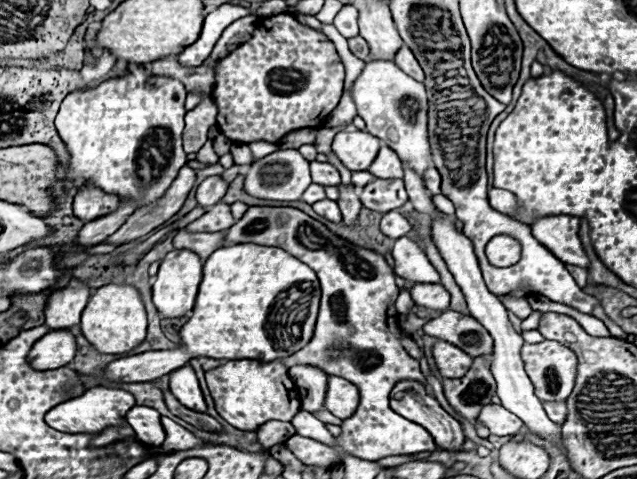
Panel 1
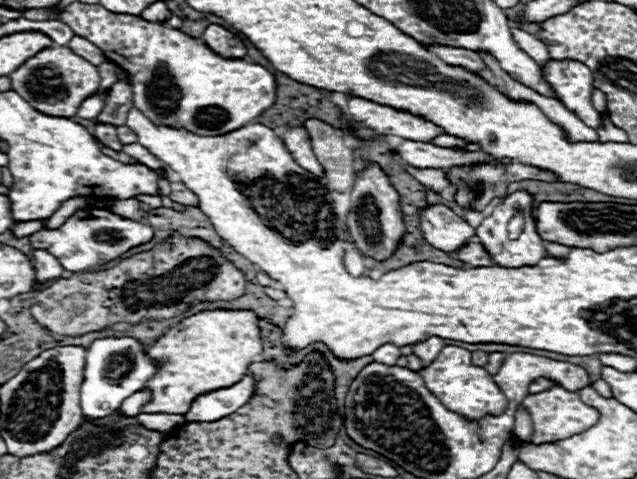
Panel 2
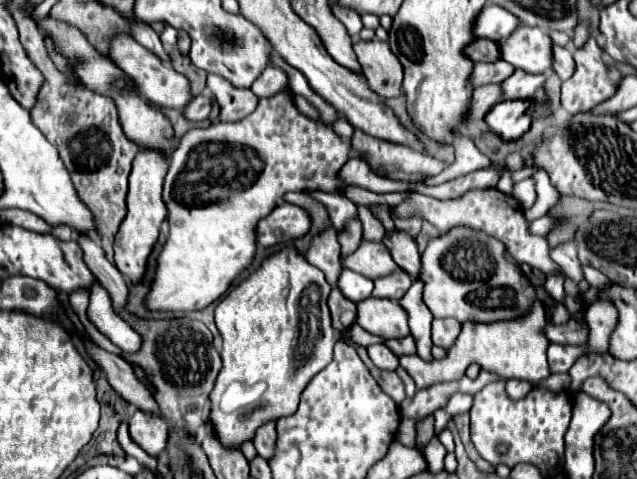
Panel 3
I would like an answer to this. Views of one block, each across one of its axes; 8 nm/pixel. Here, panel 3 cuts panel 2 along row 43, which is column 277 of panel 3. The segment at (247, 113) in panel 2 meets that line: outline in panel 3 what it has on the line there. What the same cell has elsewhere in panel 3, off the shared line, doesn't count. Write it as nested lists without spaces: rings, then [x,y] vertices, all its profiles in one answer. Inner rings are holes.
[[[280,90],[270,98],[258,98],[256,110],[240,122],[188,130],[172,152],[164,178],[162,198],[168,208],[170,236],[156,258],[156,274],[144,298],[144,306],[158,312],[194,312],[218,300],[238,272],[252,262],[256,250],[254,228],[258,220],[268,216],[288,190],[344,192],[346,184],[340,182],[336,174],[348,158],[350,142],[344,142],[330,126],[304,116],[290,90]]]

